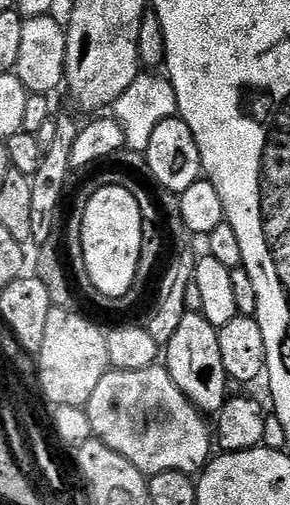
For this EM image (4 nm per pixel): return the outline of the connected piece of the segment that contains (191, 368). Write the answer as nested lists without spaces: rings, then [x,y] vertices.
[[[187,310],[185,317],[180,321],[180,326],[176,328],[176,334],[172,336],[172,341],[165,344],[164,366],[172,381],[176,381],[179,389],[194,402],[199,411],[217,413],[222,410],[228,398],[226,394],[228,376],[224,369],[224,360],[220,357],[218,328],[213,327],[201,313]]]

